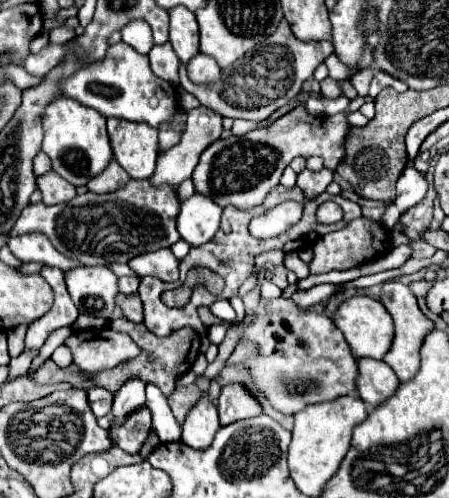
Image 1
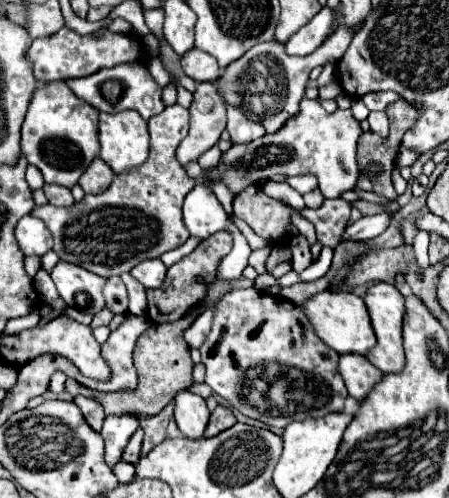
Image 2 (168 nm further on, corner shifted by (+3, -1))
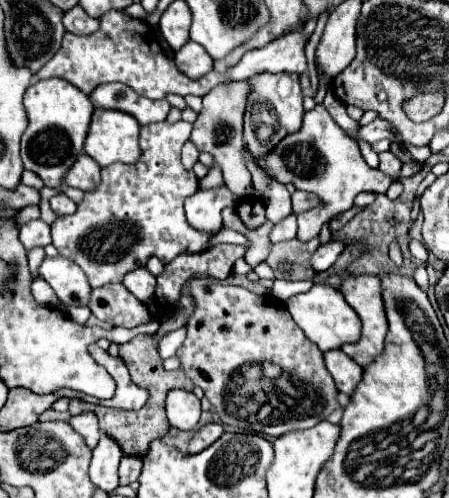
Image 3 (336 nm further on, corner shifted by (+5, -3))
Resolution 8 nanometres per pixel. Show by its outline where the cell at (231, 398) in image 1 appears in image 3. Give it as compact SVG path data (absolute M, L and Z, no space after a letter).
M206 424L194 432L194 436L188 442L188 454L198 454L206 450L210 444L214 444L222 436L222 424Z

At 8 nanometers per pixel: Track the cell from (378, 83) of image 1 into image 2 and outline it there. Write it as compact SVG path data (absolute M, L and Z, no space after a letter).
M370 92L366 96L362 96L364 104L370 108L370 110L384 110L390 102L398 100L400 96L394 94L394 92Z

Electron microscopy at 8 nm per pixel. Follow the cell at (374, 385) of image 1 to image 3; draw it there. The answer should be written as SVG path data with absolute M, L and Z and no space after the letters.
M340 350L324 352L324 362L326 362L326 368L336 382L338 392L344 392L350 396L350 392L354 392L356 384L360 382L362 366L348 360L348 356L344 356L344 352L340 352Z

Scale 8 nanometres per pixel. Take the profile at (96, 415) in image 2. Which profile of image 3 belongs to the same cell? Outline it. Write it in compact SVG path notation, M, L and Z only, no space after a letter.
M80 414L80 416L72 416L70 418L70 424L72 428L84 438L84 442L94 448L100 440L100 428L96 424L96 416L92 414Z

